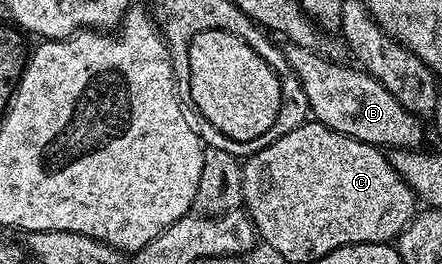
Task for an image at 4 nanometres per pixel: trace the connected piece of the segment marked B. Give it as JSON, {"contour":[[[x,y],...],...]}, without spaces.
{"contour":[[[285,41],[281,50],[303,83],[312,120],[368,145],[389,149],[421,149],[424,146],[426,122],[407,111],[407,107],[403,107],[403,103],[399,103],[399,99],[370,73],[352,64],[328,61],[320,57],[317,49],[299,47],[290,41]]]}

